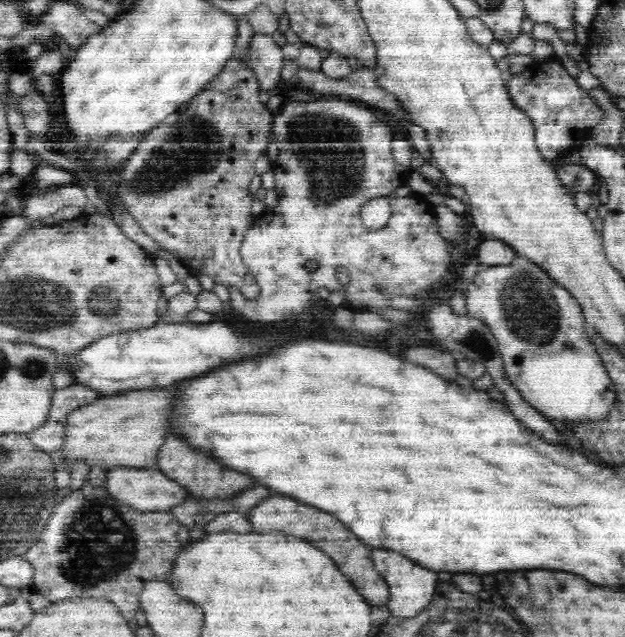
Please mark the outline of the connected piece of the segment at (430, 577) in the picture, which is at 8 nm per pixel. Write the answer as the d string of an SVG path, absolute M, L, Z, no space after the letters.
M385 548L372 549L371 559L379 575L387 582L390 596L386 603L392 617L410 619L420 615L433 599L437 585L437 573L415 565L408 556Z

